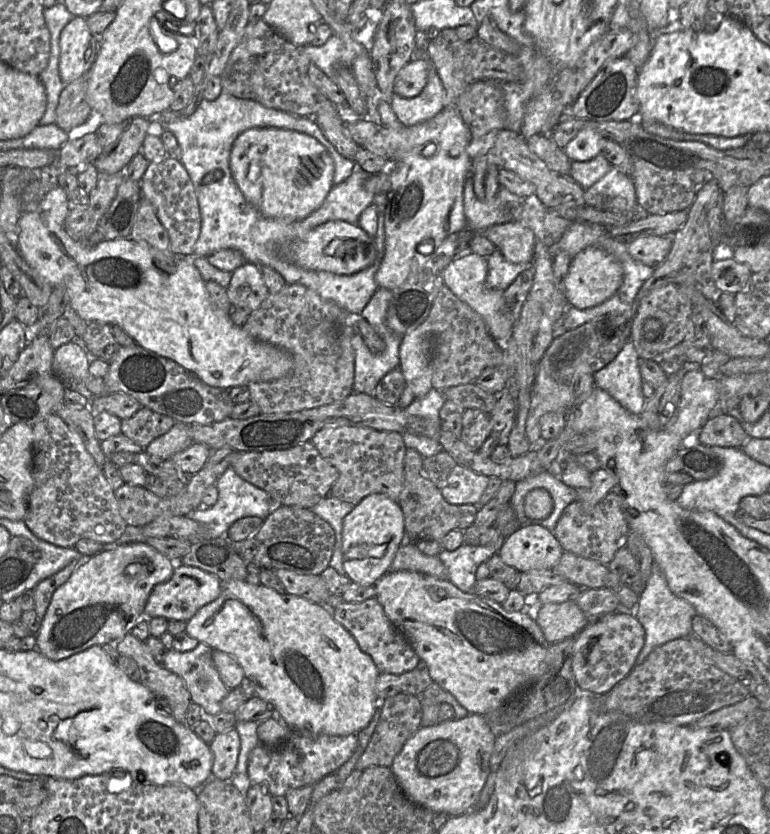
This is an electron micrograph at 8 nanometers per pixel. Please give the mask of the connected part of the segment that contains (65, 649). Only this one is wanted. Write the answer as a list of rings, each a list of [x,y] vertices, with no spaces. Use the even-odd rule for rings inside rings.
[[[130,542],[130,543],[125,543],[123,545],[120,545],[118,546],[117,548],[113,549],[113,550],[107,550],[107,551],[100,551],[98,553],[96,553],[95,555],[91,556],[91,558],[86,562],[84,563],[83,565],[81,565],[79,568],[77,568],[73,573],[72,575],[70,576],[70,578],[62,585],[60,586],[53,594],[52,596],[52,599],[51,599],[51,602],[50,602],[50,605],[48,607],[48,610],[44,616],[44,618],[42,619],[42,622],[41,622],[41,626],[40,626],[40,629],[39,631],[35,634],[36,636],[36,641],[37,641],[37,650],[40,651],[45,657],[51,659],[51,660],[62,660],[62,659],[65,659],[65,658],[68,658],[72,655],[75,655],[77,653],[80,653],[88,648],[90,648],[91,646],[93,645],[103,645],[103,644],[107,644],[107,643],[115,643],[117,641],[119,641],[120,639],[122,639],[125,635],[127,635],[128,633],[130,633],[131,629],[134,627],[134,625],[137,623],[137,621],[139,621],[140,619],[142,619],[143,617],[150,620],[150,618],[147,618],[145,615],[144,615],[144,610],[145,610],[145,606],[146,606],[146,603],[147,603],[147,600],[149,598],[149,595],[151,593],[151,591],[153,590],[153,588],[155,586],[157,586],[158,584],[161,584],[163,582],[166,582],[168,581],[171,576],[173,575],[173,572],[174,572],[174,563],[177,563],[178,561],[175,560],[175,559],[169,559],[167,558],[166,556],[164,556],[163,554],[161,554],[159,551],[157,551],[155,548],[149,546],[148,544],[146,544],[145,542]],[[133,563],[140,563],[144,566],[147,566],[147,570],[146,571],[141,571],[138,575],[135,575],[135,576],[130,576],[127,574],[127,567],[130,565],[130,564],[133,564]]]

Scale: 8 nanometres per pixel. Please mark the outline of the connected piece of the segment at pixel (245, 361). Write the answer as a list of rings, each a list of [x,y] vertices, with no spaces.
[[[57,186],[47,192],[36,209],[23,211],[18,222],[16,249],[27,264],[52,287],[57,285],[63,285],[66,287],[69,295],[69,305],[82,319],[87,322],[99,321],[120,326],[135,340],[138,345],[160,356],[175,361],[192,372],[207,385],[217,388],[230,389],[237,385],[248,385],[250,382],[274,381],[286,376],[292,370],[294,361],[292,355],[288,351],[273,344],[254,339],[245,331],[243,326],[235,325],[229,314],[225,314],[212,304],[206,289],[206,282],[203,280],[199,270],[195,267],[192,256],[178,255],[173,253],[171,250],[161,251],[151,247],[146,242],[135,241],[129,237],[104,240],[97,244],[88,244],[83,241],[83,239],[75,239],[71,237],[65,230],[64,222],[69,209],[70,200],[68,195],[64,193],[64,189],[62,187]]]

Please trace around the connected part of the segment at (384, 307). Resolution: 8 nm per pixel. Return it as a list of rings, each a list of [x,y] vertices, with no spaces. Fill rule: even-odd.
[[[379,287],[361,315],[373,326],[375,331],[379,330],[382,338],[386,332],[393,338],[397,352],[397,346],[401,346],[403,336],[392,331],[387,325],[386,316],[391,299],[392,291],[387,288]]]

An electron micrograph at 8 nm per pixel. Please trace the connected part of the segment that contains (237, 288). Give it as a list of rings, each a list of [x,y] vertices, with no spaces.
[[[249,262],[232,272],[232,279],[226,290],[233,305],[251,312],[256,310],[270,293],[264,282],[261,267]]]

